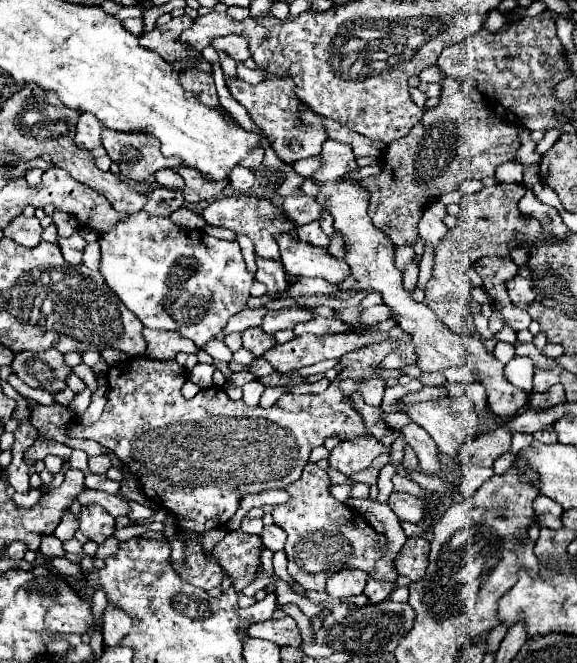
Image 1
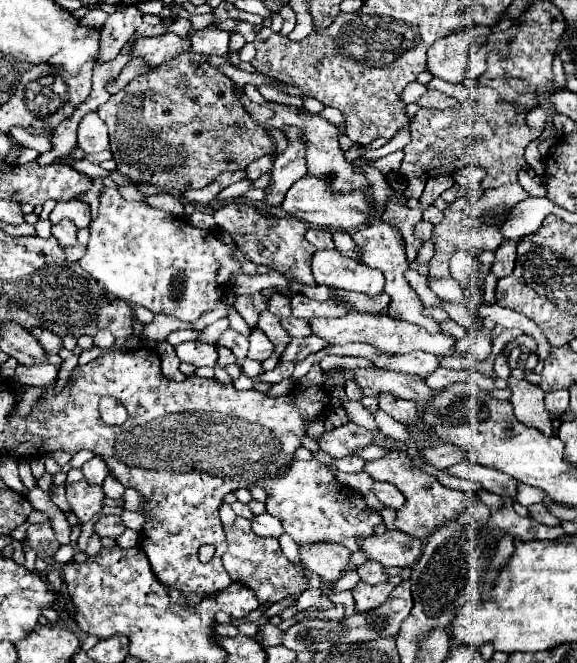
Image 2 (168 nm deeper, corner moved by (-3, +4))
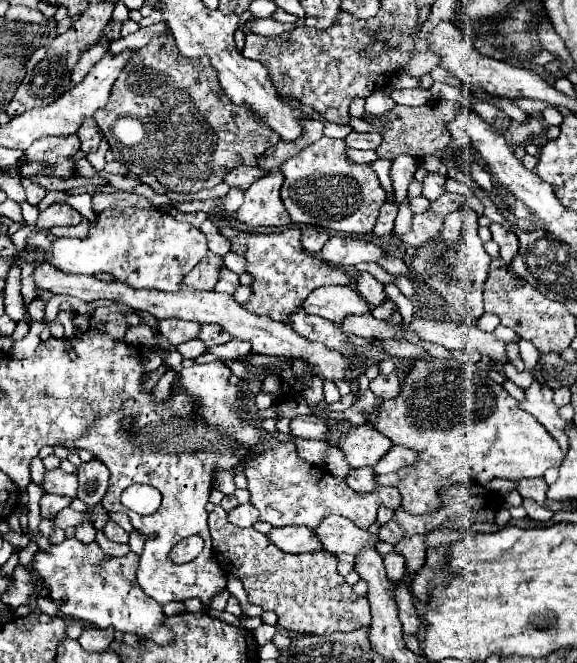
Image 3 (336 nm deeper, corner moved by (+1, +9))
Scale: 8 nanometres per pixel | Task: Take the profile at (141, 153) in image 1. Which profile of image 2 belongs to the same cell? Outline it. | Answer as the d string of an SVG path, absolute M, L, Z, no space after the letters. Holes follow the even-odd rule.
M183 53L179 55L179 61L167 63L167 69L161 65L149 75L137 77L137 81L111 95L111 99L97 109L97 115L109 127L109 143L119 173L127 175L133 183L149 183L181 193L187 189L205 187L221 171L245 169L251 161L269 155L275 147L271 137L259 125L255 125L255 121L235 97L231 79L219 69L211 67L205 55L197 53Z

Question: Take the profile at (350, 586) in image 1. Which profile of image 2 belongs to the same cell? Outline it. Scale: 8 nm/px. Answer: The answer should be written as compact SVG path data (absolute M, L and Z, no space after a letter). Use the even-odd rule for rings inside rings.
M301 545L303 563L321 575L325 583L337 583L341 577L349 573L347 565L351 559L351 551L343 545Z

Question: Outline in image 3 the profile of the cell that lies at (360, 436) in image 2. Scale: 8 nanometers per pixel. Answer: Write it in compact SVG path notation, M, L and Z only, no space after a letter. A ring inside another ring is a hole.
M313 414L311 416L297 416L297 418L291 420L289 426L291 426L291 434L293 436L317 438L317 440L325 438L327 430L329 430L327 422L321 420L321 418L317 418L317 416L313 416Z

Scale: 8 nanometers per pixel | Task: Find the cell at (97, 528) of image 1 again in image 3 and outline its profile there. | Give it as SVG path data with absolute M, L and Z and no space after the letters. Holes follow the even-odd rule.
M113 520L107 522L107 526L103 528L103 534L105 534L111 542L117 542L117 544L127 544L127 542L129 542L129 534L127 534L123 528L119 528Z

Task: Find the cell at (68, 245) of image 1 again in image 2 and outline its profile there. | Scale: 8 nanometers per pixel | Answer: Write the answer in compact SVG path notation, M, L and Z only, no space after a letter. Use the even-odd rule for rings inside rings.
M61 221L59 225L53 225L53 237L61 247L73 247L77 245L77 227L71 221Z

